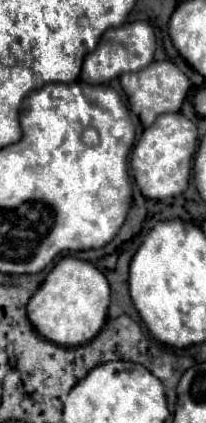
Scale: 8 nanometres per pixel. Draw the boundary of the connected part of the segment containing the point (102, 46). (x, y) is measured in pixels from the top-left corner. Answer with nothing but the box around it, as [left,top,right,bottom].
[81,22,155,84]

